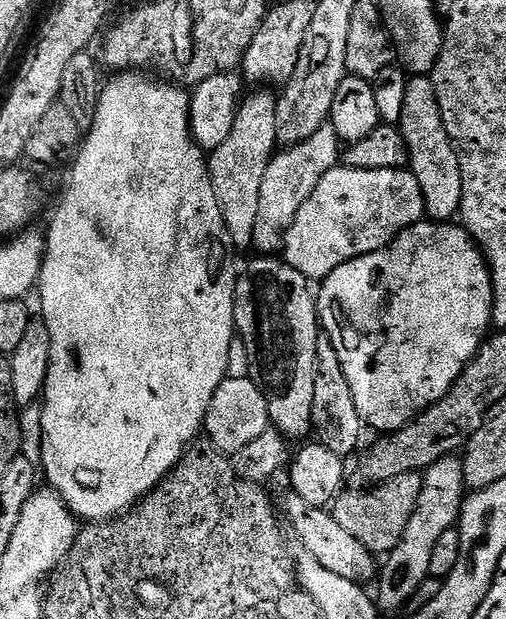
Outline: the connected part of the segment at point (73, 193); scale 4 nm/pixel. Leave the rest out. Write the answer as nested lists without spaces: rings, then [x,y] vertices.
[[[118,72],[113,75],[111,82],[107,81],[103,85],[102,93],[98,96],[98,107],[96,108],[96,120],[85,135],[84,141],[73,159],[72,167],[74,171],[70,174],[70,187],[66,190],[66,195],[62,198],[62,203],[58,206],[58,211],[54,214],[54,219],[50,222],[50,231],[45,231],[46,255],[42,257],[42,274],[38,277],[36,294],[42,297],[41,321],[46,323],[48,336],[52,336],[52,356],[48,364],[48,376],[46,377],[46,388],[42,392],[40,399],[42,408],[42,461],[41,469],[46,469],[46,478],[49,489],[56,490],[64,500],[64,504],[74,515],[75,519],[85,520],[87,523],[104,522],[112,518],[119,517],[131,508],[138,505],[147,494],[150,494],[162,483],[167,474],[178,465],[178,461],[186,453],[190,442],[197,434],[203,433],[208,416],[208,404],[212,404],[212,396],[216,394],[216,388],[227,378],[228,372],[228,352],[232,344],[236,341],[236,331],[234,328],[234,297],[240,277],[240,266],[234,263],[236,247],[232,244],[232,236],[228,236],[228,228],[224,224],[224,216],[220,212],[220,204],[216,204],[216,192],[212,188],[210,179],[210,163],[207,151],[201,150],[196,144],[196,140],[190,131],[190,94],[181,85],[169,80],[158,80],[153,82],[149,78],[151,75],[146,72]]]

